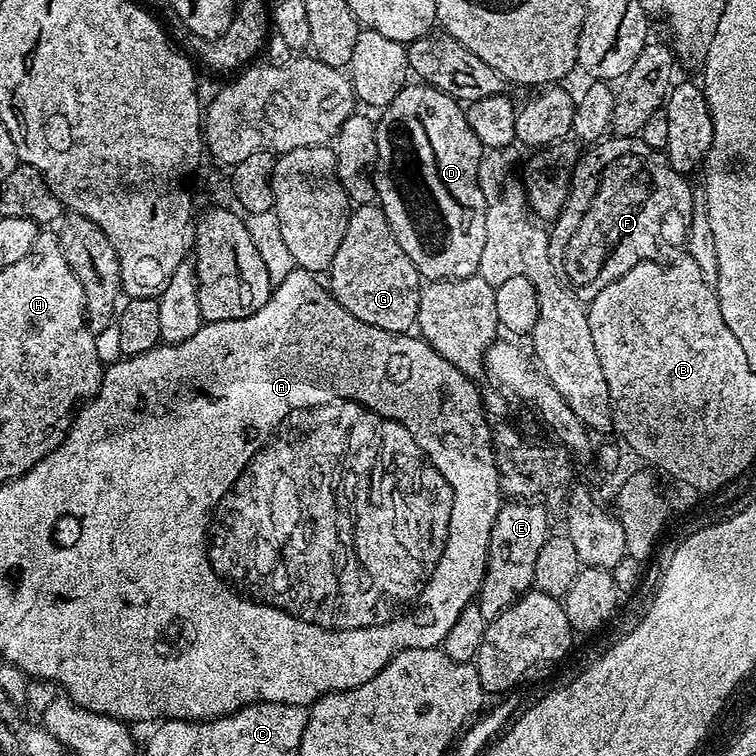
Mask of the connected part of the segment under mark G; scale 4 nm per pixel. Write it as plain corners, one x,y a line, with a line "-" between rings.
379,203
358,204
349,211
342,246
334,254
326,284
346,311
370,326
378,326
378,330
408,334
417,327
422,277
402,246
398,246

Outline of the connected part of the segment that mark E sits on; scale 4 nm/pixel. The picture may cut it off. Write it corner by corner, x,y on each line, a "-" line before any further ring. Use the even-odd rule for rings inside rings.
504,502
494,518
494,526
490,530
490,546
488,547
488,565
484,567
484,577
480,583
478,603
482,614
488,620
494,619
502,610
509,608
519,596
533,587
534,562
538,562
538,550
548,541
548,512
540,502

